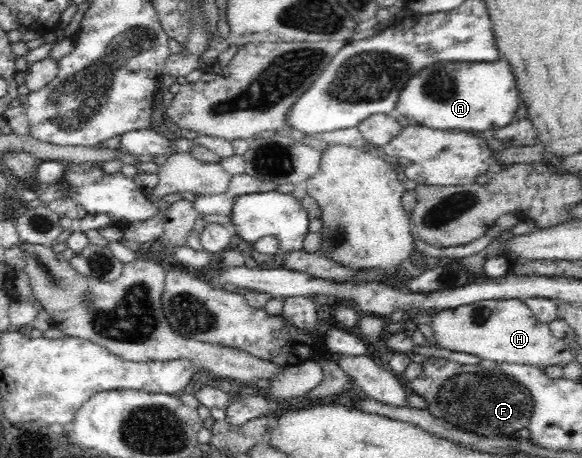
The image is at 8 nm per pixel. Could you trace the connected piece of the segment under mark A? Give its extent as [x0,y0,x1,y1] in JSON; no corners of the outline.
[395,59,520,132]

